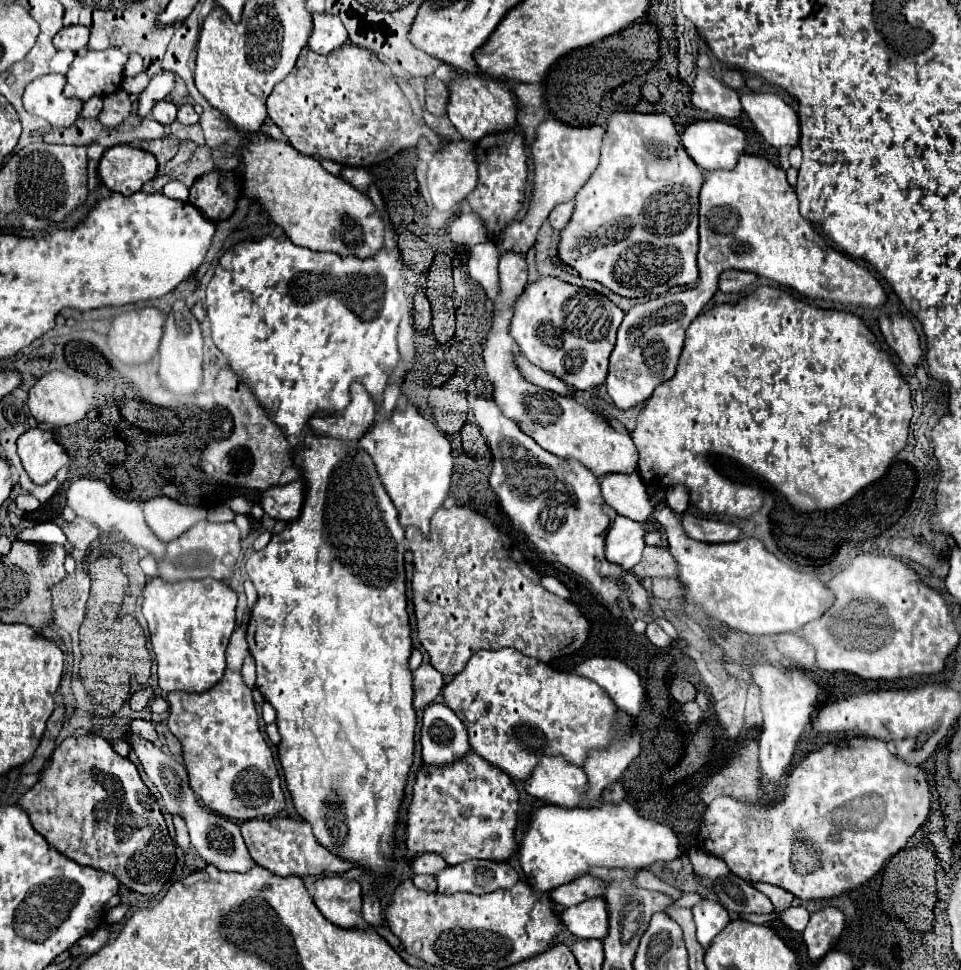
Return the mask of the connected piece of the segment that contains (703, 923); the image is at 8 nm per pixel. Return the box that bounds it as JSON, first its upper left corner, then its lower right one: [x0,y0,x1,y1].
[692,900,730,948]

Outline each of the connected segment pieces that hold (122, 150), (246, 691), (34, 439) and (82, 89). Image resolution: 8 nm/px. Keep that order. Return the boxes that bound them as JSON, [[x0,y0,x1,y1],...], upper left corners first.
[[98,146,156,196],[168,628,286,822],[18,428,68,484],[64,48,128,102]]

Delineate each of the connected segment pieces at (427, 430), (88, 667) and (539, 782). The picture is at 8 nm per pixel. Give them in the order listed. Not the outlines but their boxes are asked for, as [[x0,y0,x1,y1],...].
[[360,406,452,536],[80,556,152,712],[524,756,588,806]]

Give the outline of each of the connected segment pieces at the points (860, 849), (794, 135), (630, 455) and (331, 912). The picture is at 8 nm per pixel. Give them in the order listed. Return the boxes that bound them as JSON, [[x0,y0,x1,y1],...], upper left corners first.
[[698,738,930,900],[740,92,800,146],[484,250,638,476],[314,876,362,928]]

